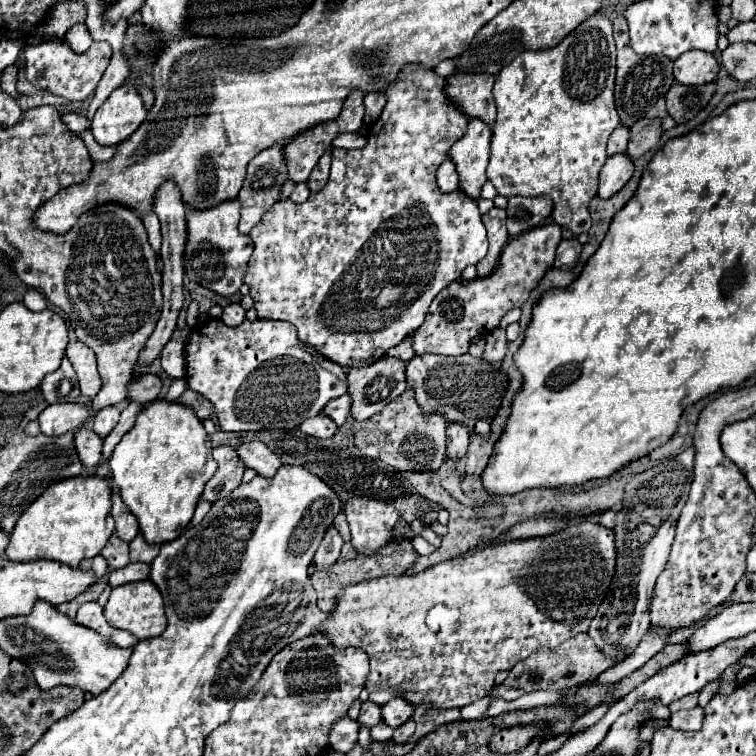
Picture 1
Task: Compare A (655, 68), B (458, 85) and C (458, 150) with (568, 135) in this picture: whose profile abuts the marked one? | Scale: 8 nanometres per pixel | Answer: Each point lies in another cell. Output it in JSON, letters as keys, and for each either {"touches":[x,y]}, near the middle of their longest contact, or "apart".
{"A":{"touches":[615,71]},"B":{"touches":[494,101]},"C":{"touches":[489,153]}}

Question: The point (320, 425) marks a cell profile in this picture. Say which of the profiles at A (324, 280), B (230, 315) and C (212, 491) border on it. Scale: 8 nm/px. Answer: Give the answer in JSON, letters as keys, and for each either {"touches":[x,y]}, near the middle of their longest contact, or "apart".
{"A":"apart","B":"apart","C":"apart"}

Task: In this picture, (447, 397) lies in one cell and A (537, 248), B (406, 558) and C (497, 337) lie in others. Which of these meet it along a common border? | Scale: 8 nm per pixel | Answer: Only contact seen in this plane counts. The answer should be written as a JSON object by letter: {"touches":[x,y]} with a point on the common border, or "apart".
{"A":{"touches":[441,354]},"B":"apart","C":{"touches":[489,363]}}

